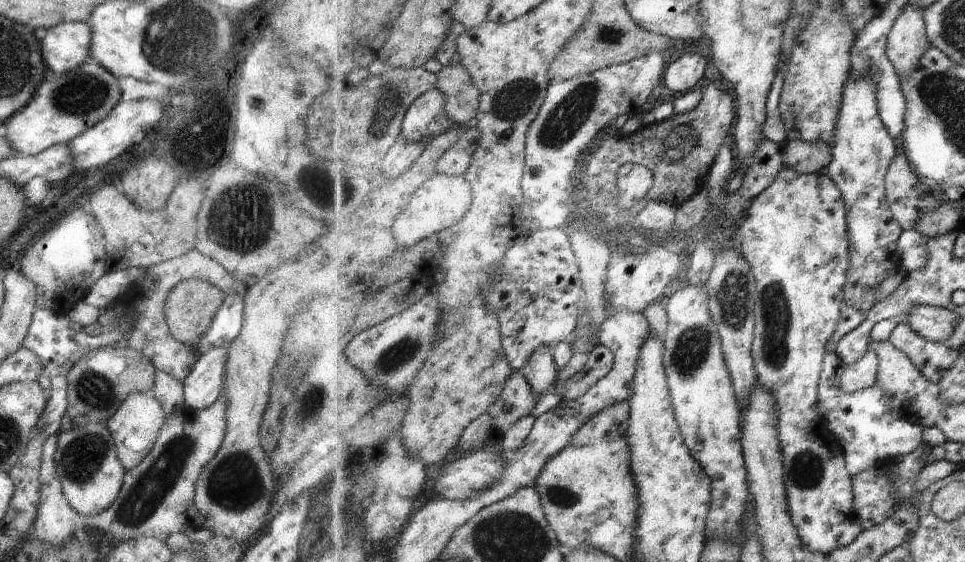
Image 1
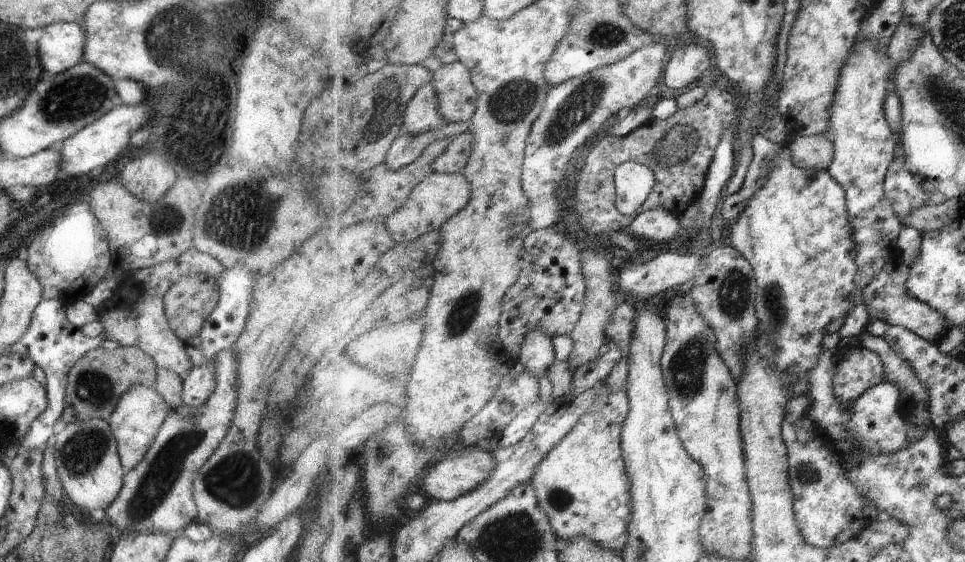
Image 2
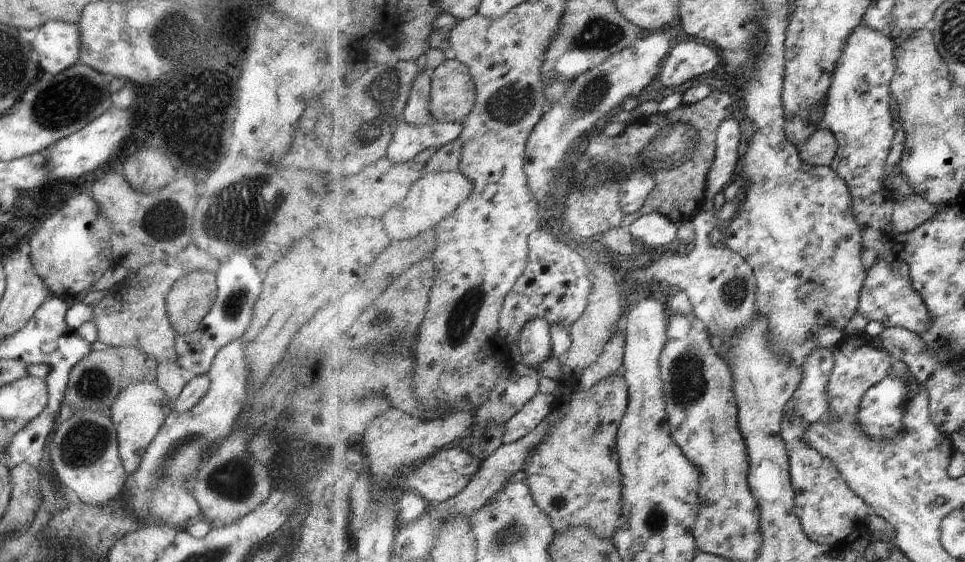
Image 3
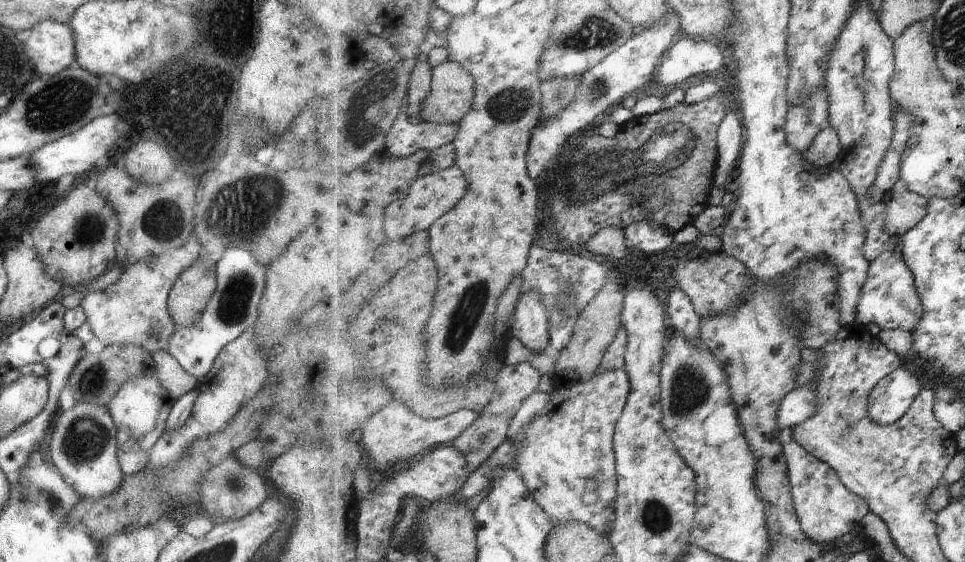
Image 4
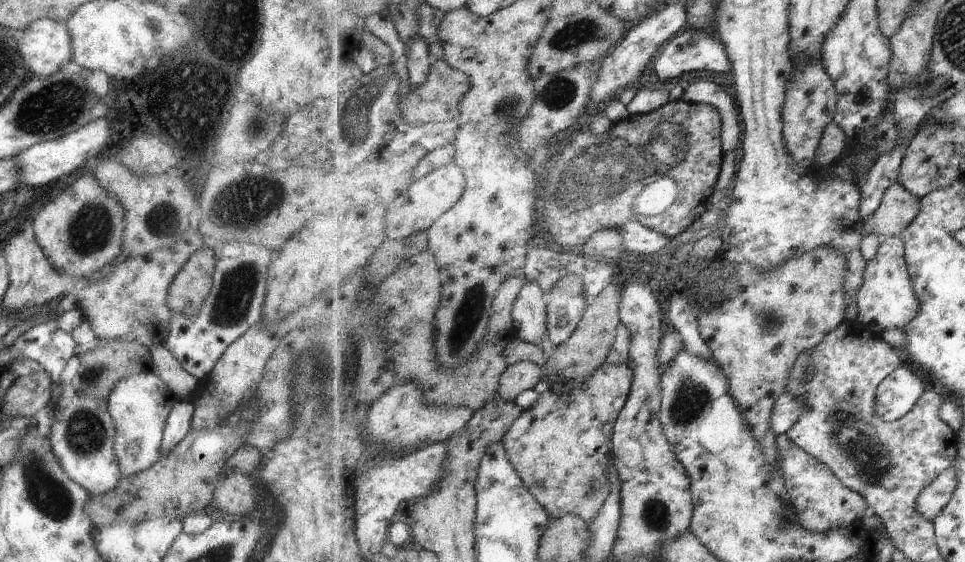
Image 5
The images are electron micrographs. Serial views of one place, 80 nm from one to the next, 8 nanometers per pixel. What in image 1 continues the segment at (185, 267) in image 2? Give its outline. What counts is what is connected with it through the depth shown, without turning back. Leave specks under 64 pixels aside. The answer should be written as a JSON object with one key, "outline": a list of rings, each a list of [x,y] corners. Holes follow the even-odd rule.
{"outline":[[[193,248],[178,257],[173,257],[147,267],[143,280],[138,283],[132,283],[132,285],[120,295],[119,299],[115,299],[115,302],[111,303],[113,307],[121,310],[121,317],[114,325],[119,325],[120,327],[127,325],[130,328],[122,339],[127,342],[127,347],[130,347],[132,350],[137,350],[137,352],[149,358],[154,369],[161,370],[181,382],[185,379],[185,376],[189,374],[196,360],[188,346],[177,342],[177,340],[169,334],[168,326],[164,319],[163,307],[167,293],[178,282],[189,279],[197,279],[211,283],[211,286],[217,287],[224,296],[236,293],[242,297],[247,289],[243,283],[238,282],[229,275],[218,262],[203,256]]]}

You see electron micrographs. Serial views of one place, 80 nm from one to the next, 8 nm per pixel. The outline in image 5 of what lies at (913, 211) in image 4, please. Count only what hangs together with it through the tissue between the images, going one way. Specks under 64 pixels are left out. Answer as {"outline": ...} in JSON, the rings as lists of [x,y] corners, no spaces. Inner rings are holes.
{"outline":[[[900,183],[893,184],[885,192],[879,209],[866,220],[863,236],[879,234],[887,238],[903,235],[915,218],[922,214],[921,200]]]}

